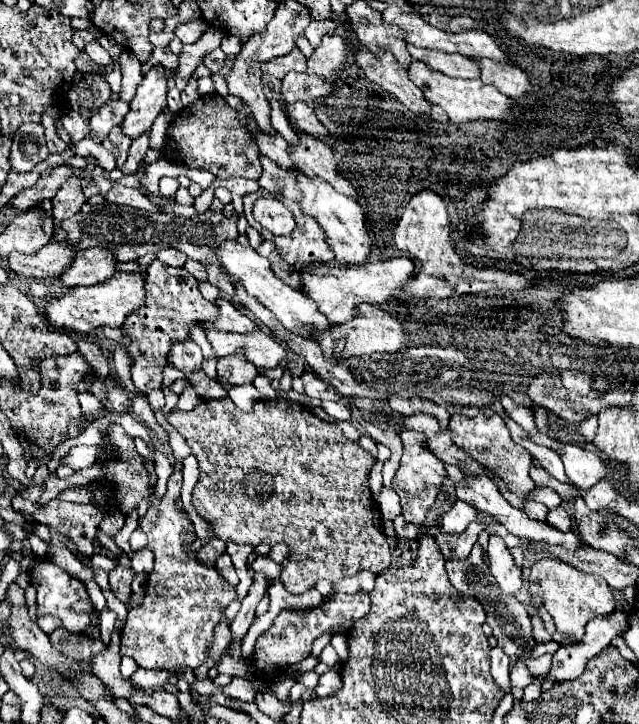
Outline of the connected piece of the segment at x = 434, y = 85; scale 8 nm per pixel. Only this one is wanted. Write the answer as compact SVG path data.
M413 61L409 67L409 79L423 91L425 99L431 101L433 105L439 105L453 123L469 123L469 121L479 121L479 119L489 119L497 121L505 115L505 111L511 111L515 107L513 99L499 93L495 87L485 85L481 79L453 79L445 77L439 71L433 71L421 61Z

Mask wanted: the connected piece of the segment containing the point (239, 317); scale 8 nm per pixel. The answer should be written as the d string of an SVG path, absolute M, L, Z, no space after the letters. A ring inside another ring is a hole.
M225 297L219 299L217 305L221 309L221 319L213 319L213 323L203 323L203 327L215 327L215 329L233 331L233 333L253 333L259 329L253 319L249 319L239 309L235 309L233 303L227 301Z

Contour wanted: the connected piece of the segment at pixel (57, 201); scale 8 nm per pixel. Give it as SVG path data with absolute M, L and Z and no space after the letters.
M77 181L65 183L65 187L61 187L61 191L53 197L51 215L55 219L55 225L59 225L67 217L73 217L77 211L81 211L81 205L85 201L87 199L85 199L81 187L77 187Z

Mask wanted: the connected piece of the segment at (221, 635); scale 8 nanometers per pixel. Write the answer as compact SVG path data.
M223 617L221 623L215 627L215 635L213 635L213 655L209 655L211 659L219 659L231 641L231 631L229 631L229 621Z

